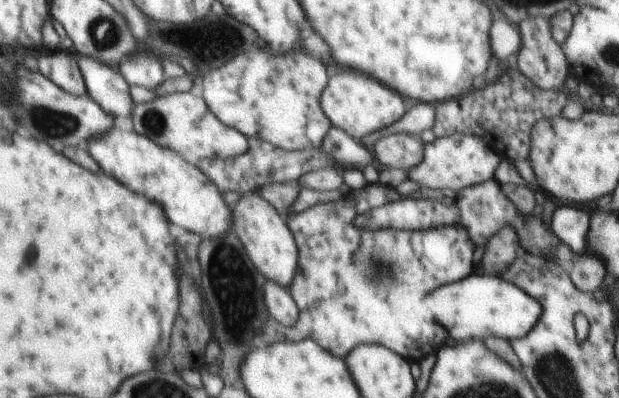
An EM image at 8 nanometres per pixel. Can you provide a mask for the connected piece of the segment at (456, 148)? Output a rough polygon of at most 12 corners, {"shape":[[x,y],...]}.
{"shape":[[479,137],[425,144],[407,179],[456,191],[492,179],[501,160]]}

